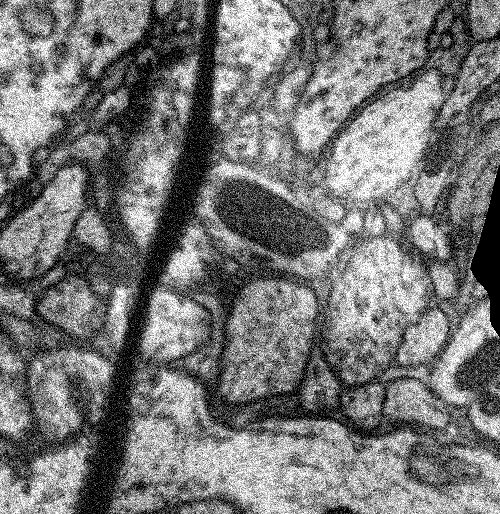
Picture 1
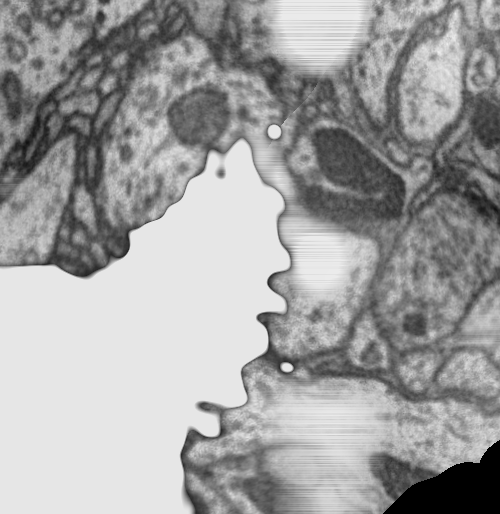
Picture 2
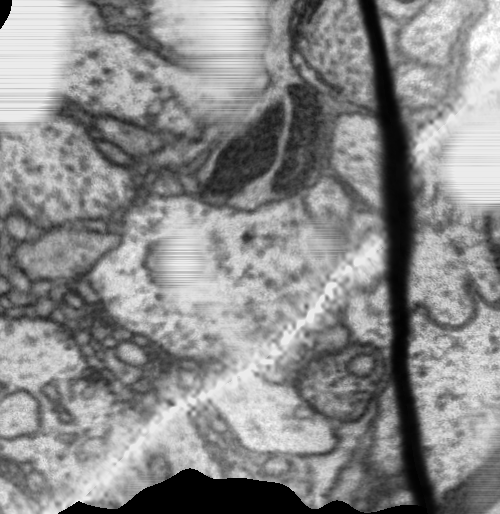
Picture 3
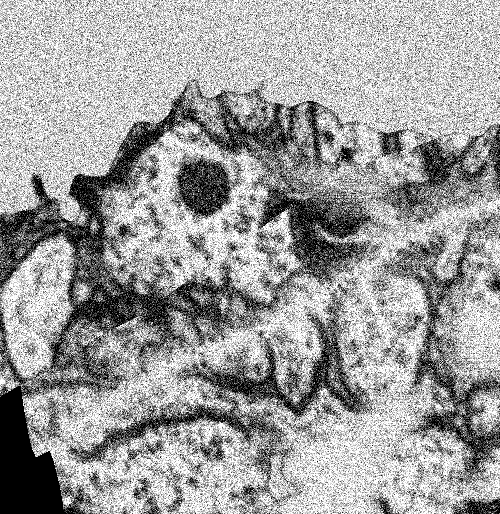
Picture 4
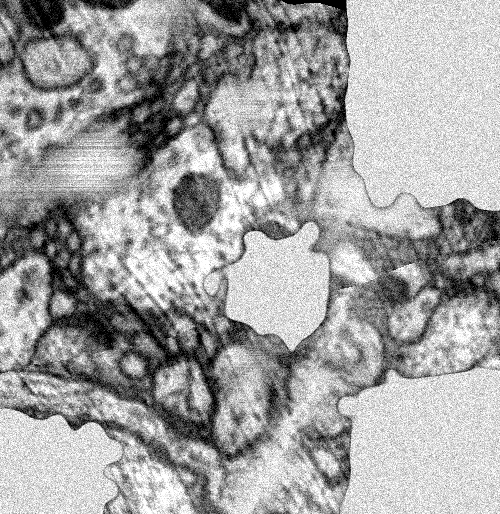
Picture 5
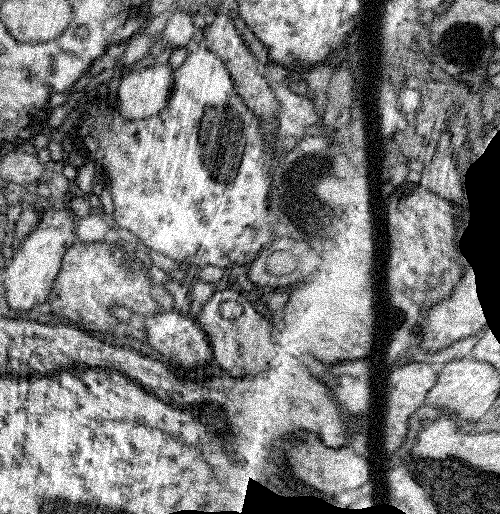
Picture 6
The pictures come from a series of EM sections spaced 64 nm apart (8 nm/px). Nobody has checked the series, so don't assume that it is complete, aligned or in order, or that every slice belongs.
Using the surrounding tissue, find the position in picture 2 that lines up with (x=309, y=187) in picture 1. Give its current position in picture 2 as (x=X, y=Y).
(x=381, y=134)

